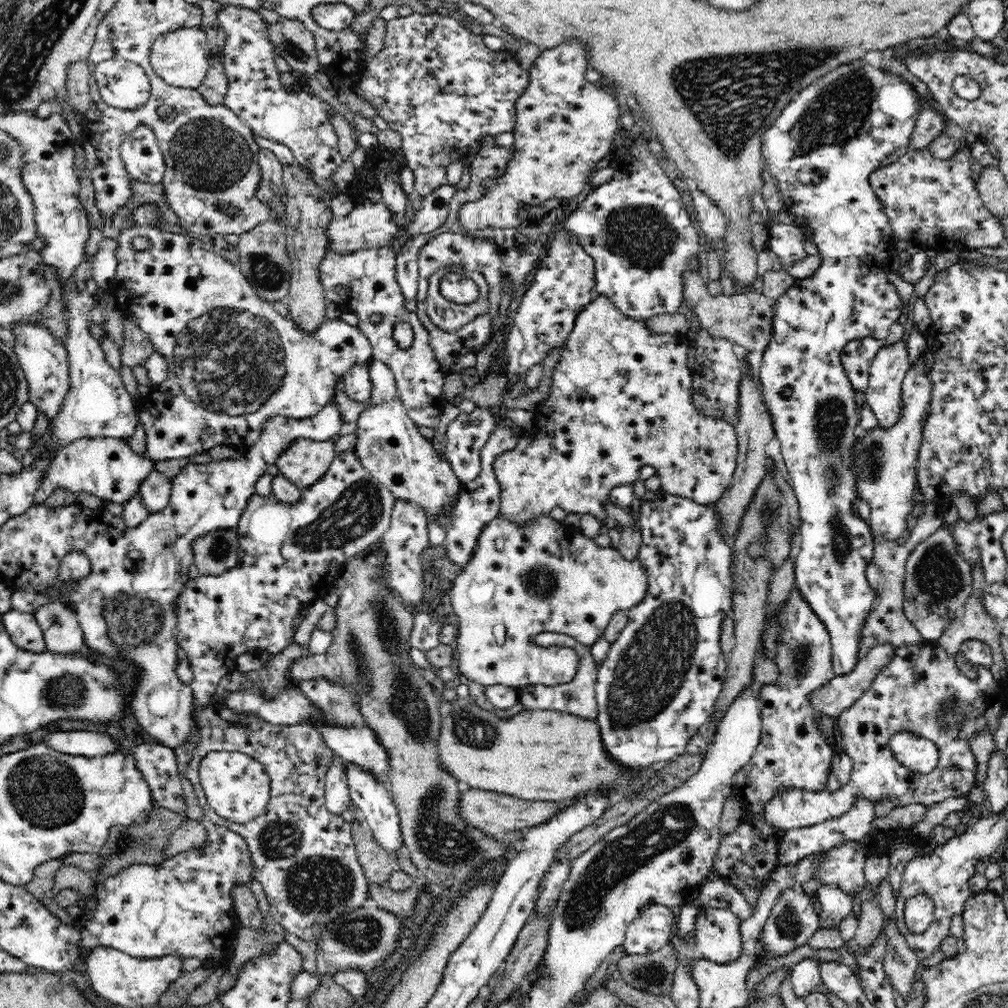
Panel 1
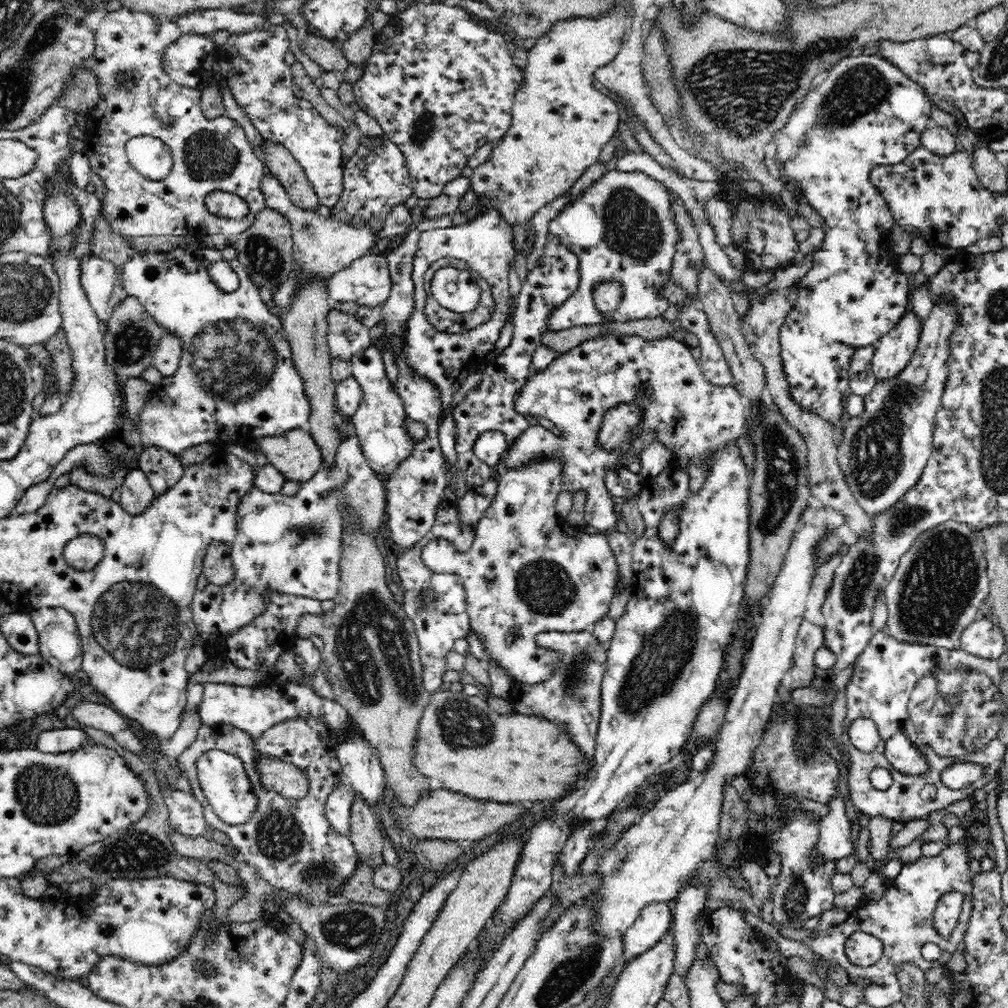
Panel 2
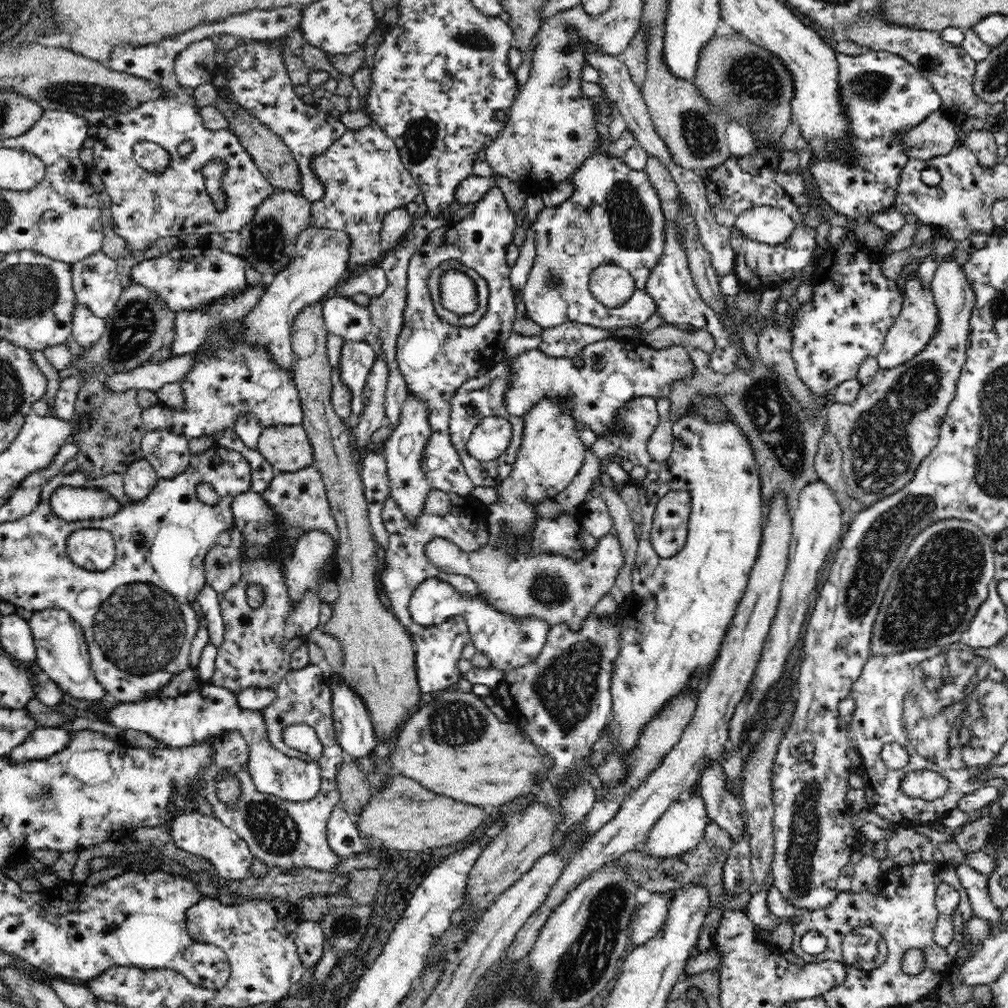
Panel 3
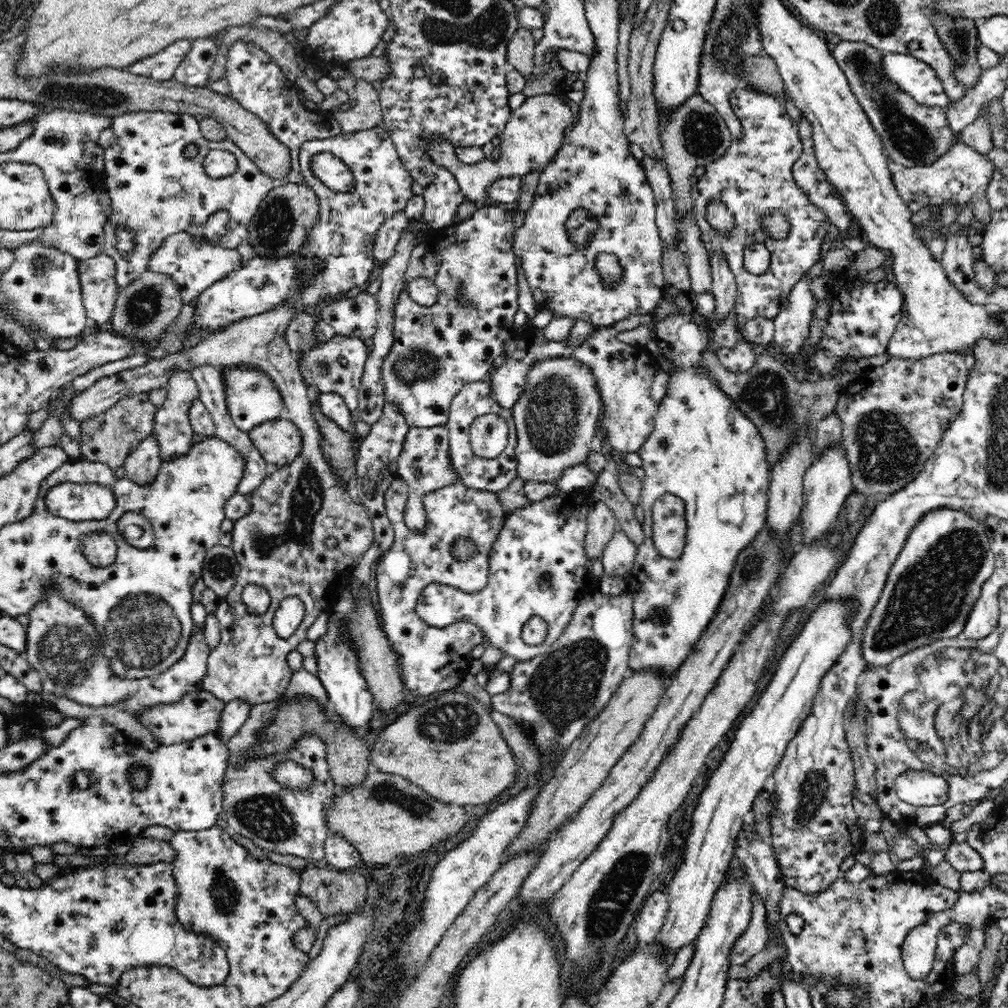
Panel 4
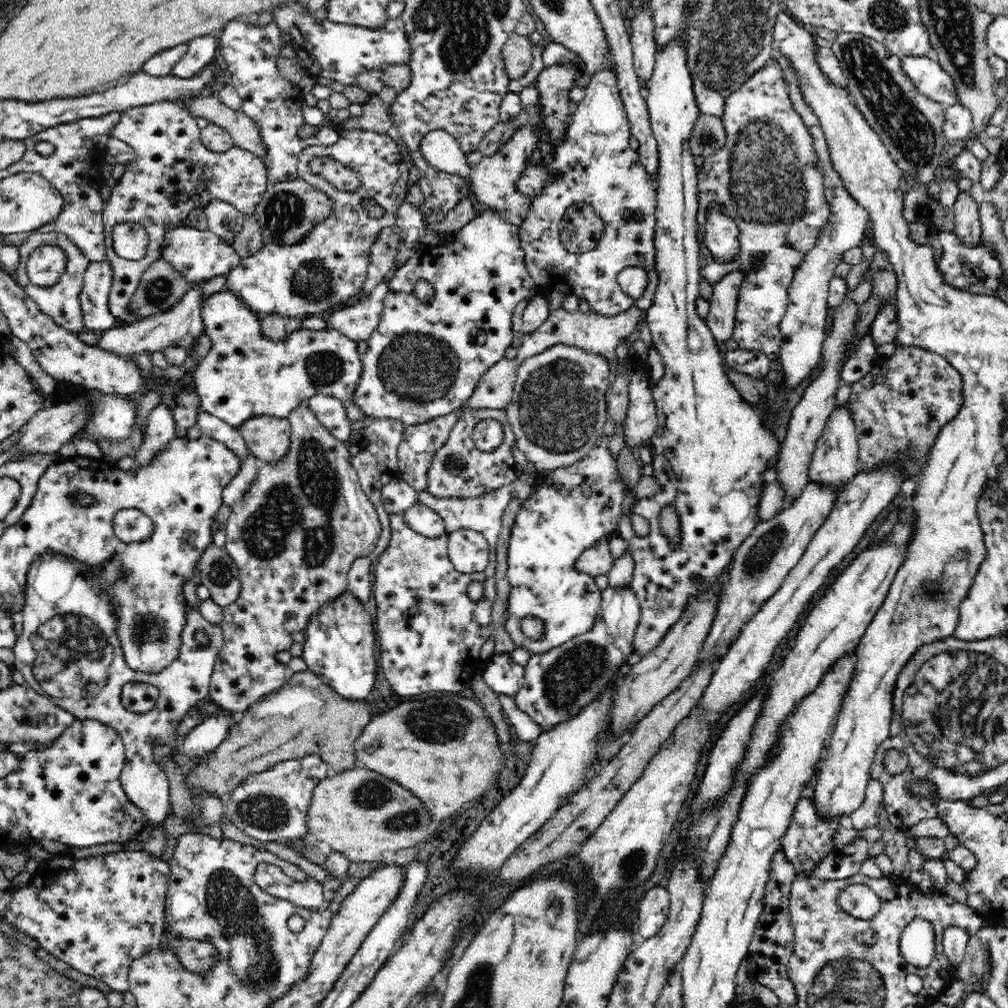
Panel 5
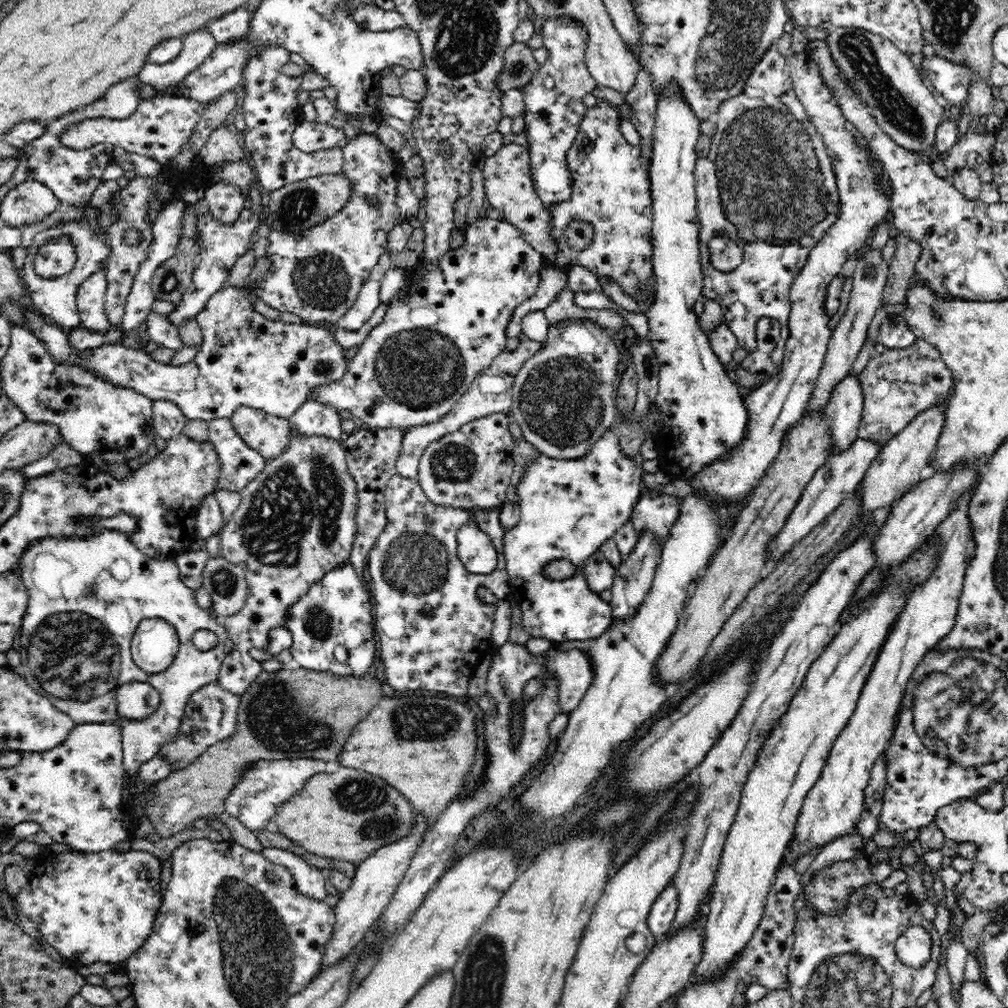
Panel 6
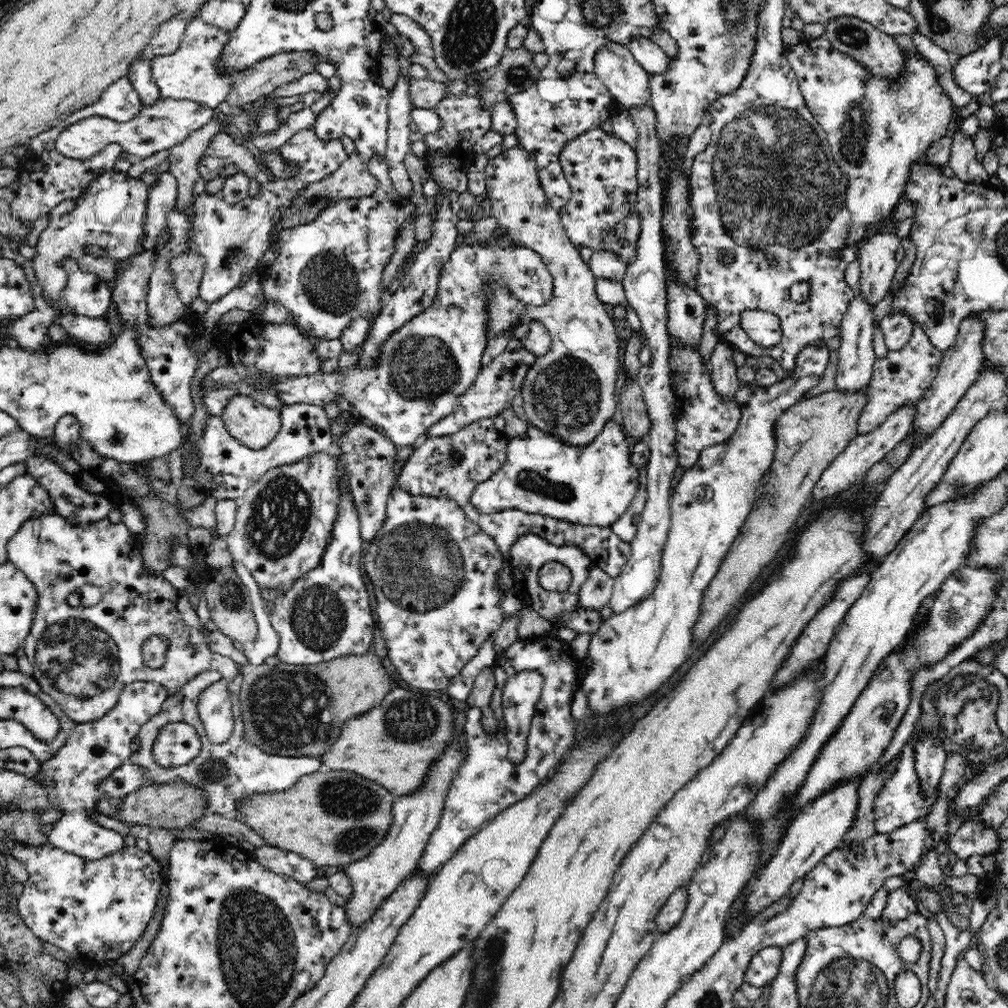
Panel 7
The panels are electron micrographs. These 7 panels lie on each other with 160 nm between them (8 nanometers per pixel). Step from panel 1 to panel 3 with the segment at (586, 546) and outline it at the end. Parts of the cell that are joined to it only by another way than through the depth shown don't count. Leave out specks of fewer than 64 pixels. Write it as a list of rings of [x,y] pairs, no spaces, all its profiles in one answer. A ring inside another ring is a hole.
[[[544,399],[543,402],[536,404],[536,406],[531,408],[528,414],[523,416],[523,419],[523,442],[517,452],[517,457],[512,466],[512,470],[510,471],[510,474],[505,477],[504,480],[501,480],[500,484],[496,486],[496,491],[499,493],[499,500],[495,504],[484,506],[484,520],[486,525],[488,525],[488,544],[482,545],[480,549],[474,552],[462,552],[458,550],[452,542],[445,538],[432,538],[432,540],[426,544],[426,550],[424,550],[424,553],[426,553],[428,561],[434,563],[440,571],[464,575],[472,579],[473,582],[476,583],[477,594],[480,595],[480,598],[484,599],[484,602],[490,603],[496,611],[500,611],[506,615],[512,615],[512,619],[516,619],[516,621],[519,621],[520,619],[536,618],[544,620],[546,624],[552,627],[555,624],[566,623],[566,625],[572,630],[577,631],[582,626],[583,620],[586,619],[588,615],[592,614],[592,609],[595,607],[595,604],[598,603],[600,598],[610,593],[610,590],[612,590],[616,576],[618,576],[619,570],[624,566],[624,551],[622,551],[622,547],[620,547],[620,539],[618,539],[614,533],[598,538],[597,546],[593,551],[592,548],[580,548],[580,560],[572,560],[559,553],[543,552],[543,549],[519,548],[519,542],[523,539],[523,536],[526,535],[526,532],[531,531],[535,527],[536,518],[540,518],[540,515],[536,514],[536,506],[538,506],[542,500],[554,500],[556,498],[555,496],[558,495],[559,492],[562,492],[565,487],[574,480],[574,477],[578,474],[582,464],[584,464],[587,449],[587,446],[582,443],[581,439],[579,439],[580,435],[578,435],[583,428],[581,424],[578,424],[572,415],[564,414],[564,411],[560,410],[560,403],[553,402],[552,399]]]

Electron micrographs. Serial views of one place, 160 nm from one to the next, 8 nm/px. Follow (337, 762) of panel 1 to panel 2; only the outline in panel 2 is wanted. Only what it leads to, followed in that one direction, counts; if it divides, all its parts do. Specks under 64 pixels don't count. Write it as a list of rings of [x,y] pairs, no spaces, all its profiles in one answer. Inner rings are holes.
[[[340,780],[330,792],[325,804],[325,815],[328,822],[340,835],[349,837],[351,806],[355,799],[355,792],[343,780]]]

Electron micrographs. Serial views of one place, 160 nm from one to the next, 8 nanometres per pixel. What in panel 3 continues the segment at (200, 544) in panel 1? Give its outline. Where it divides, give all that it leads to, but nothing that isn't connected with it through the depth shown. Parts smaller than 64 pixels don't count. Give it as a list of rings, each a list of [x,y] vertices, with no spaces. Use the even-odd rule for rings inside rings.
[[[231,528],[232,544],[213,546],[204,558],[205,581],[220,594],[230,590],[241,577],[241,560],[238,550],[242,536],[240,529]]]

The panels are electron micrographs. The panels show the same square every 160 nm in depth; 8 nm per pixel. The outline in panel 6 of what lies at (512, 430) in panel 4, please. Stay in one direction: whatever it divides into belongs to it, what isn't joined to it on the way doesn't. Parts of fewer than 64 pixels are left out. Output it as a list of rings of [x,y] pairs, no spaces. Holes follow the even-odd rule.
[[[498,412],[468,421],[456,433],[430,443],[419,458],[416,476],[423,494],[436,505],[472,510],[496,509],[504,530],[514,530],[518,510],[506,499],[506,490],[515,468],[513,441],[510,435],[511,415]]]

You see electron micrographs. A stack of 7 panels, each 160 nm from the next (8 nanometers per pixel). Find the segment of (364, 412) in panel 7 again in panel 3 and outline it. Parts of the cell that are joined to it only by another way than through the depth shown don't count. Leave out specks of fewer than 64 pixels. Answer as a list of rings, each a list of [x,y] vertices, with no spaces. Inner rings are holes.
[[[496,186],[488,190],[486,196],[482,196],[475,203],[473,211],[461,222],[436,228],[428,239],[416,250],[407,268],[407,290],[408,300],[404,309],[404,326],[397,338],[396,359],[398,367],[407,384],[407,391],[415,393],[420,400],[427,405],[428,422],[433,431],[448,432],[449,420],[451,418],[451,400],[456,391],[468,379],[478,376],[478,370],[489,368],[493,365],[496,353],[501,350],[510,334],[516,316],[515,291],[512,287],[509,274],[511,267],[506,260],[508,246],[513,242],[514,230],[520,221],[514,217],[506,203],[502,191]],[[460,260],[462,265],[476,270],[486,280],[489,289],[489,303],[486,314],[471,327],[458,327],[448,324],[448,321],[438,317],[432,303],[432,296],[428,290],[428,279],[430,272],[438,268],[444,261]]]

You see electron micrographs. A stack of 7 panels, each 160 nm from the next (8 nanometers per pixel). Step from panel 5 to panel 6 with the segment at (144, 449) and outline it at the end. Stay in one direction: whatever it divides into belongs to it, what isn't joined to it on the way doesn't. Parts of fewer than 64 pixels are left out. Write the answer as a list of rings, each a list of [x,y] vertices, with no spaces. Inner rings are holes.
[[[155,400],[152,404],[152,427],[160,438],[168,440],[183,433],[187,418],[180,407],[166,400]]]

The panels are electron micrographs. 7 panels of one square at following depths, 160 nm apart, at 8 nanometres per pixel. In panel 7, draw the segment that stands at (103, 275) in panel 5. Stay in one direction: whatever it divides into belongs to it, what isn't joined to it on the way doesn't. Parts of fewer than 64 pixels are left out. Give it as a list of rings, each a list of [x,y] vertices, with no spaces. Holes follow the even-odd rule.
[[[72,270],[67,275],[63,312],[88,318],[103,317],[113,304],[112,289],[97,273]]]

